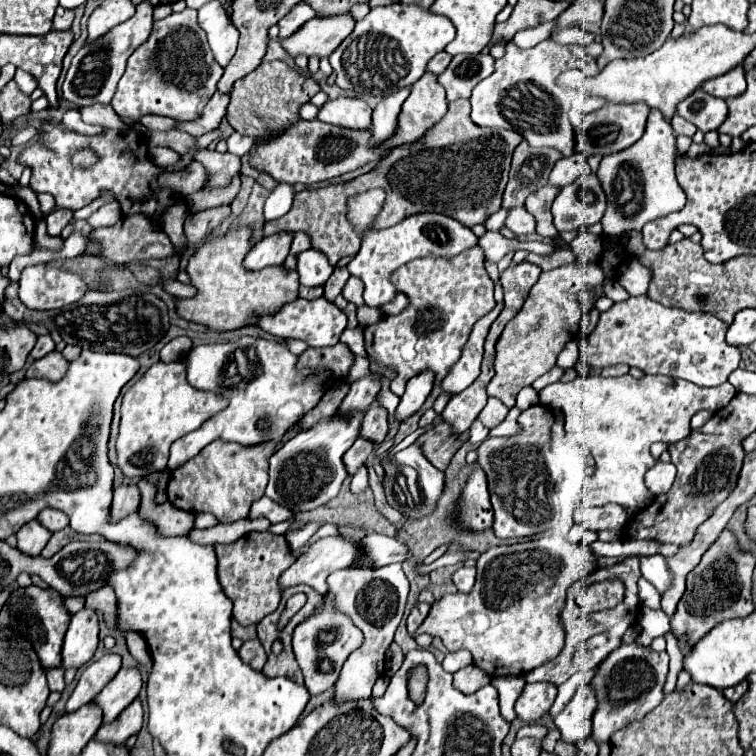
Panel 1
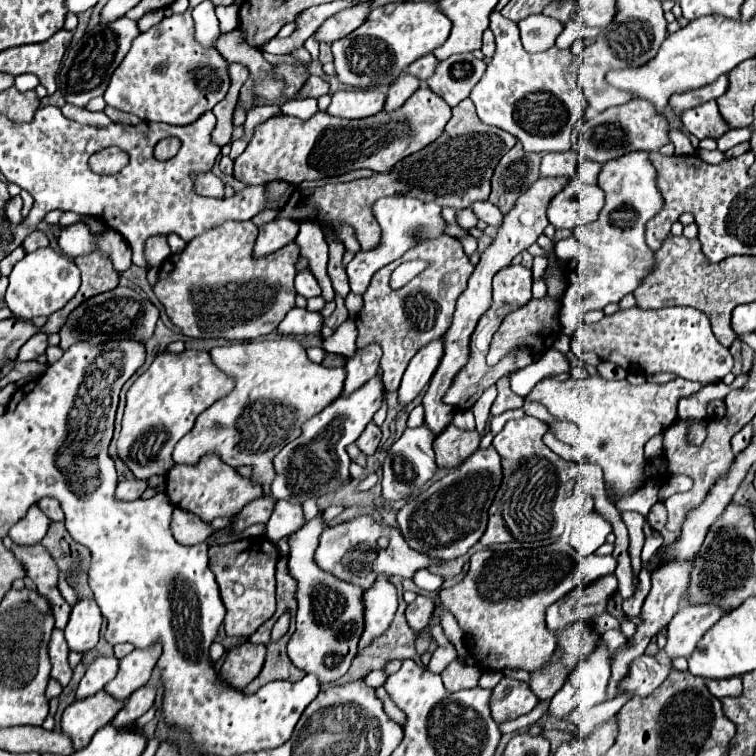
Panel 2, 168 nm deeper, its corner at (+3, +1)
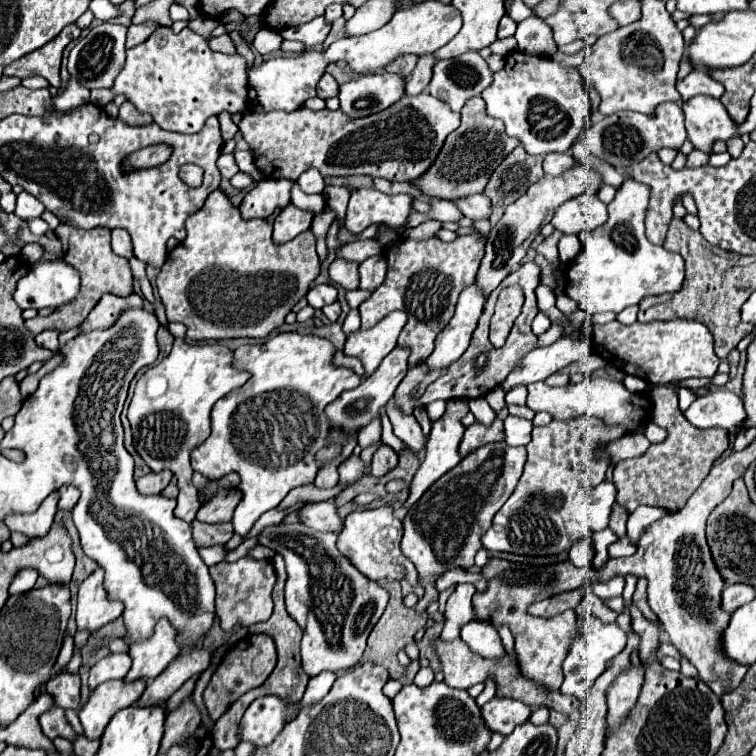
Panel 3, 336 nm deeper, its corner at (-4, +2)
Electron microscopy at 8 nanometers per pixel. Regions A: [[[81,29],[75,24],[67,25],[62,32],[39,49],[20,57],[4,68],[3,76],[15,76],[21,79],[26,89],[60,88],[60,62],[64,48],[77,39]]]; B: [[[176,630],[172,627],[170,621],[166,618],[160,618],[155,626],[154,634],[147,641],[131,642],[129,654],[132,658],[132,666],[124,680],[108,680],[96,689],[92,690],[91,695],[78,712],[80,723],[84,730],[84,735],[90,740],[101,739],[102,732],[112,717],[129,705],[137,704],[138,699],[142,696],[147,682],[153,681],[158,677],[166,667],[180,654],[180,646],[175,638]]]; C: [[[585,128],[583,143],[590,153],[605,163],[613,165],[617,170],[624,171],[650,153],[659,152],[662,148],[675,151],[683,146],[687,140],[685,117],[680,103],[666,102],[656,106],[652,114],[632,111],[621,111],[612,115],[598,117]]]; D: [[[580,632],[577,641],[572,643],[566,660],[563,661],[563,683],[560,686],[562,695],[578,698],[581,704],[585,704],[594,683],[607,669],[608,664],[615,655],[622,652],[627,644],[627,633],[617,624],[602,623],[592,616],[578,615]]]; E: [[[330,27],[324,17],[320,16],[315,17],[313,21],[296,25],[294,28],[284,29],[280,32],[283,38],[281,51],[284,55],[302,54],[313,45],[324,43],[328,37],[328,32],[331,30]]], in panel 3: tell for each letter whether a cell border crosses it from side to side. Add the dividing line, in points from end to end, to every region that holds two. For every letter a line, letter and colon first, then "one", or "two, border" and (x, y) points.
A: two, border (21, 79), (33, 74), (40, 74), (50, 85)
B: two, border (123, 682), (132, 682), (139, 678), (146, 682)
C: one
D: one
E: two, border (283, 40), (299, 40), (307, 48)

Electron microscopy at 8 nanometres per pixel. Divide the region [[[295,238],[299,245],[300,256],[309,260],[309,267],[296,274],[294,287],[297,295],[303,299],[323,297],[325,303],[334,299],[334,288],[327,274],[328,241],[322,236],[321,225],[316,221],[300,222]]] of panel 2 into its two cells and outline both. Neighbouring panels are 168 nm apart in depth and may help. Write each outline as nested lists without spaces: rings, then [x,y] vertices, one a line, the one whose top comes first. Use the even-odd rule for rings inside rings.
[[[307,220],[299,225],[300,229],[294,241],[299,245],[300,256],[309,260],[310,272],[314,274],[322,289],[321,297],[325,303],[329,303],[334,299],[336,292],[327,274],[328,241],[322,236],[320,223]]]
[[[305,269],[296,274],[294,287],[297,295],[301,295],[303,299],[310,299],[320,296],[322,289],[314,278],[314,274],[310,269]]]

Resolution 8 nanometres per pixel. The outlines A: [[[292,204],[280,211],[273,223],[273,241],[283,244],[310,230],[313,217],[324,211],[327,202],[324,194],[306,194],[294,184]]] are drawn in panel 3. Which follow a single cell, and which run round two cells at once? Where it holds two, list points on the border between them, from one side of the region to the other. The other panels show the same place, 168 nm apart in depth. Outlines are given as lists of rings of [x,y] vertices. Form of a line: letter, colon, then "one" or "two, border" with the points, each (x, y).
A: two, border (292, 204), (310, 211), (314, 215)

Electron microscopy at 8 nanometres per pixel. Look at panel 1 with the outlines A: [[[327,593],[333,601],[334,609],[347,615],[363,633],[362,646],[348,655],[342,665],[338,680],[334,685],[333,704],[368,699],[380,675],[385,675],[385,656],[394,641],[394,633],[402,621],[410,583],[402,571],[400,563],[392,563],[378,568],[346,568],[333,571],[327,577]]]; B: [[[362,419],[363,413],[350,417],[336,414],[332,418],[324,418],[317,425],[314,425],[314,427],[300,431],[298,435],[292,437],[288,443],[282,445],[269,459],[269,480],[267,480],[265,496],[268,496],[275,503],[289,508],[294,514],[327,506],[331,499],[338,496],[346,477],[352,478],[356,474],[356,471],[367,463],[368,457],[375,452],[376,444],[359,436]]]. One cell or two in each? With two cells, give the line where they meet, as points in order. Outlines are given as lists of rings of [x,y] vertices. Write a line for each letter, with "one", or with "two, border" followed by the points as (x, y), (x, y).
A: one
B: two, border (358, 435), (342, 456), (342, 462), (348, 475)

